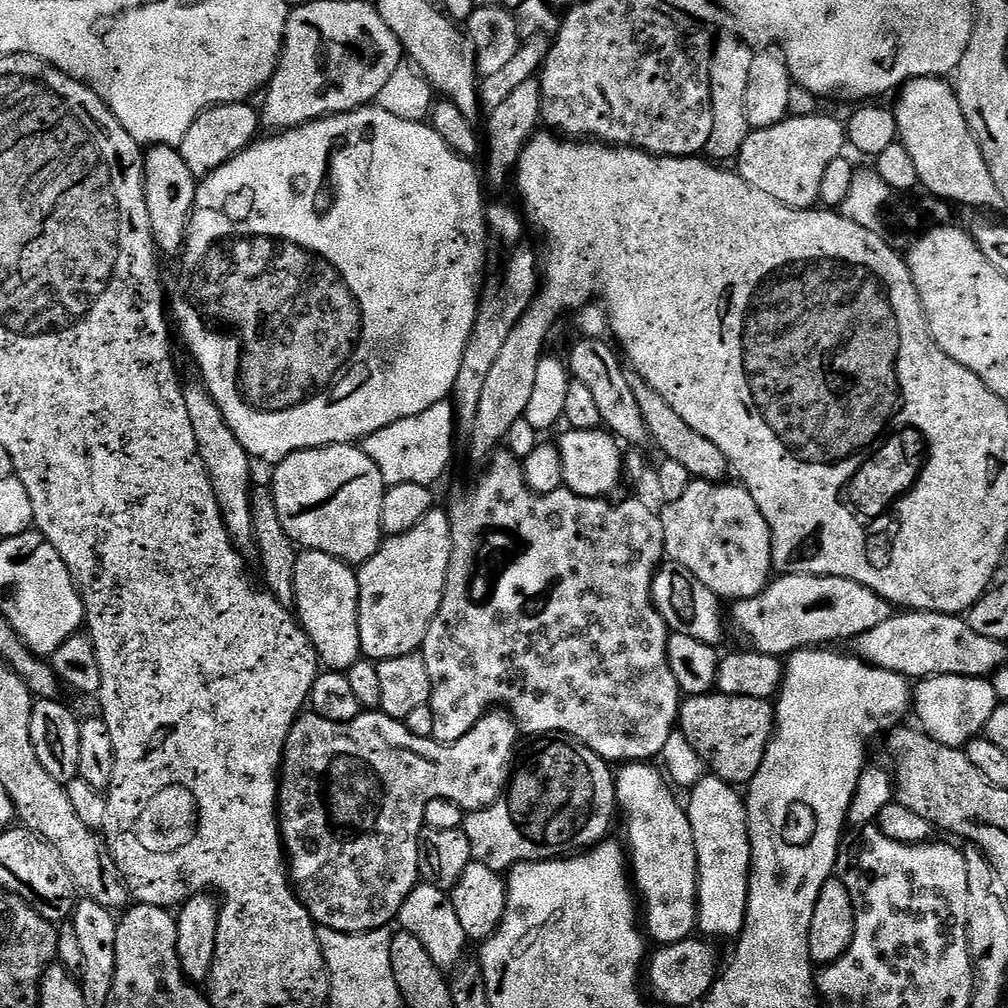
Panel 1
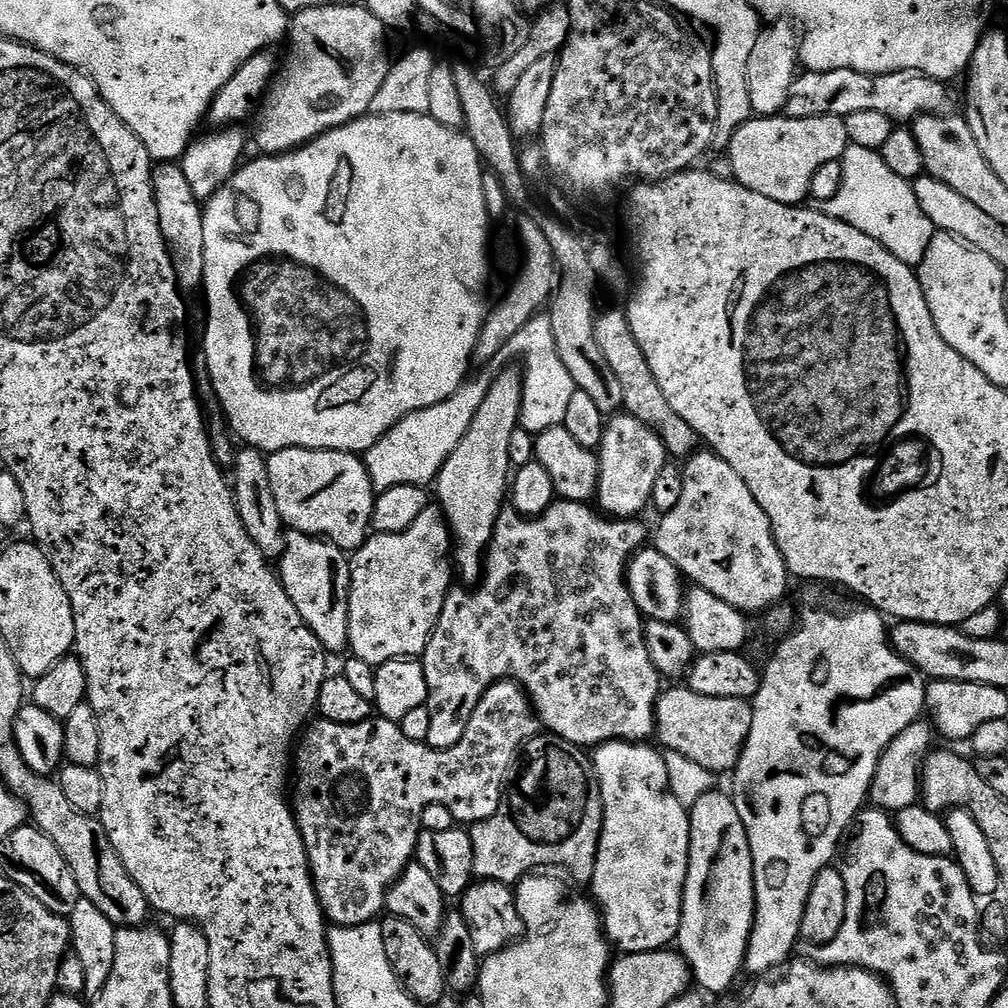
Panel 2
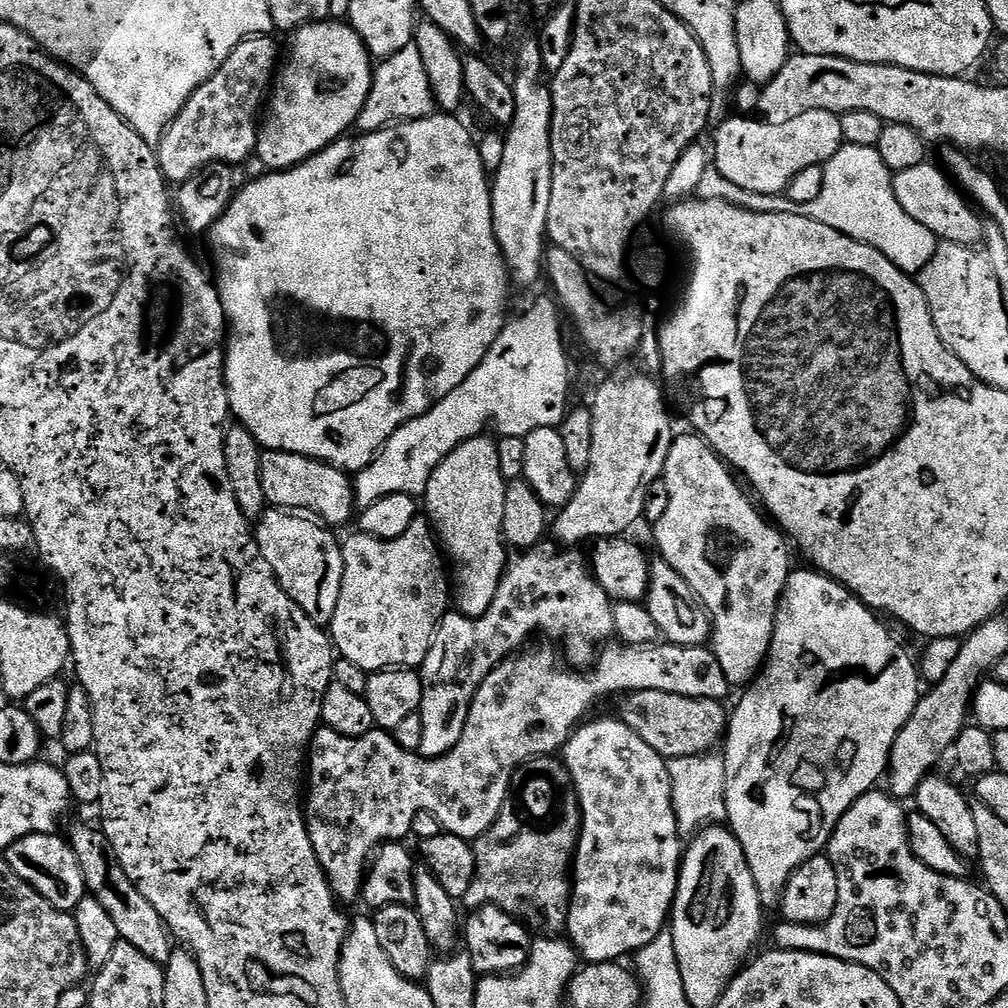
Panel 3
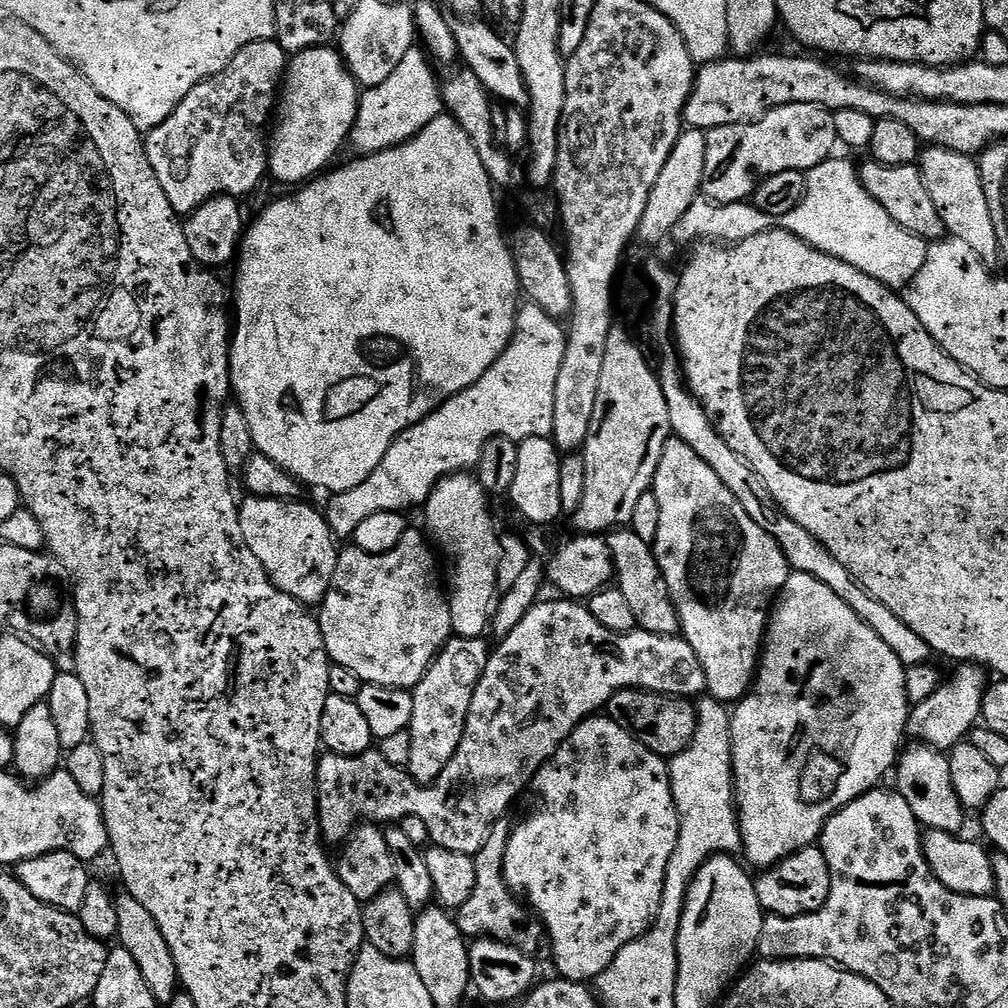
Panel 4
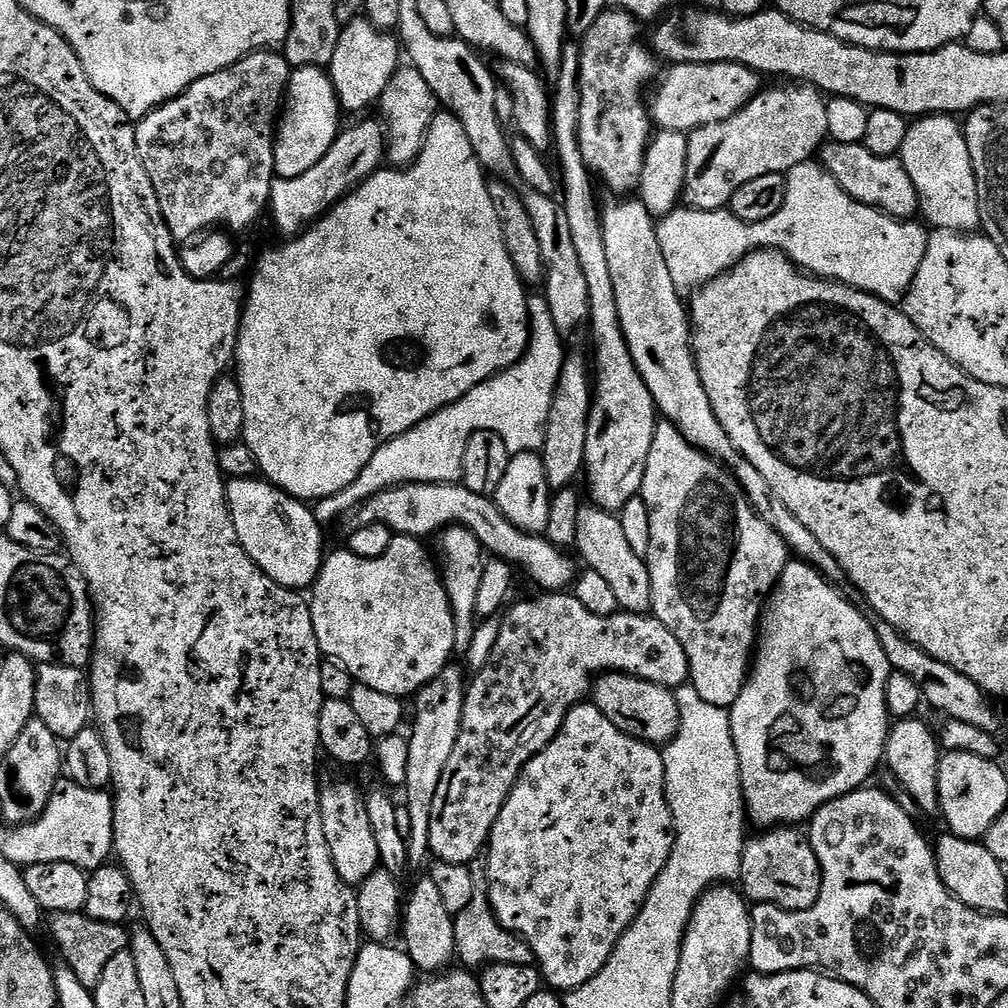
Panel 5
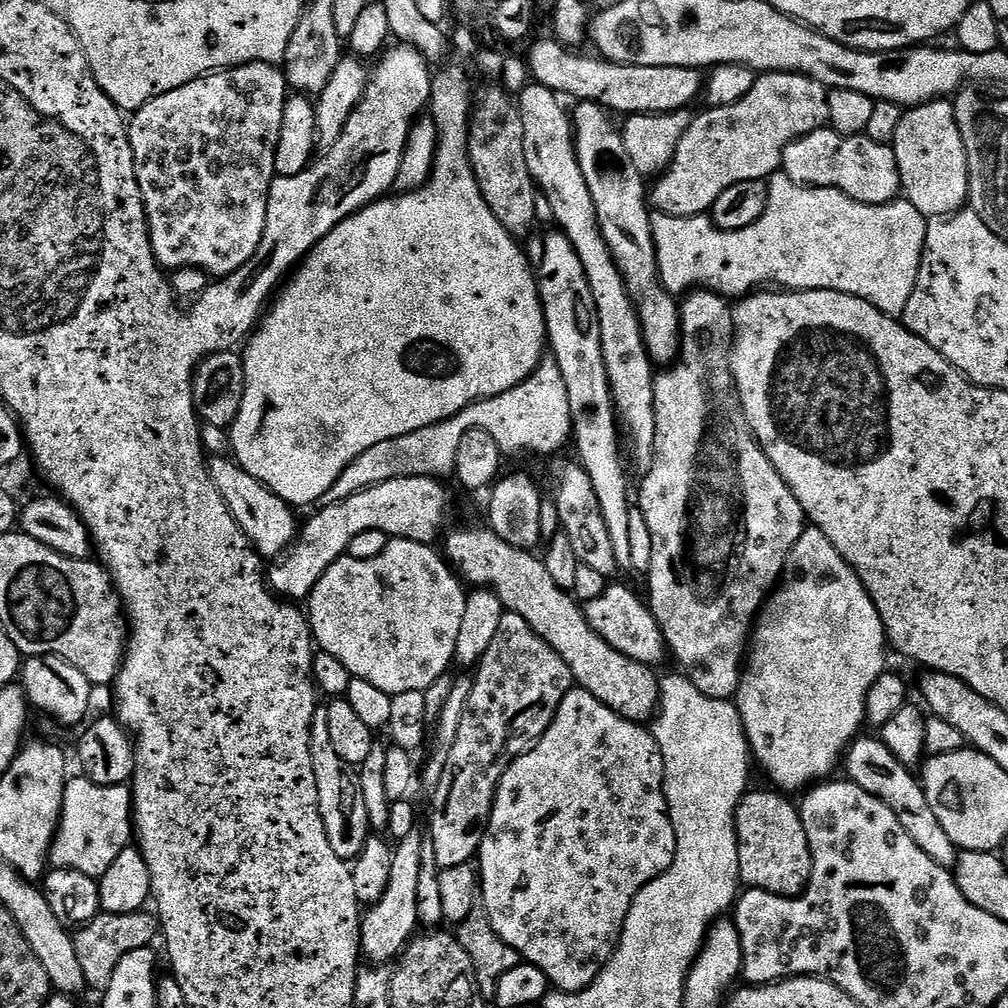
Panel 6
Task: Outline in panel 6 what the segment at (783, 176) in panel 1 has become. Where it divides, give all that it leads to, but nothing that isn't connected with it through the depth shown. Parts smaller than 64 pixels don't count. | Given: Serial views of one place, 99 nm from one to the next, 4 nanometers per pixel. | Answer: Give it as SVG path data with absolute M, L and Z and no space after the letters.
M765 72L757 75L753 84L753 89L741 101L732 105L722 105L720 107L709 107L708 112L704 112L693 119L689 128L681 134L681 140L677 144L676 153L673 154L672 161L657 179L657 184L650 188L650 204L657 212L664 212L667 216L702 216L711 213L714 202L722 190L730 190L730 186L738 186L738 182L750 182L751 180L768 180L772 173L783 165L784 151L790 142L810 134L814 130L825 127L828 124L828 94L829 89L823 88L818 82L814 82L808 76L799 76L797 72Z

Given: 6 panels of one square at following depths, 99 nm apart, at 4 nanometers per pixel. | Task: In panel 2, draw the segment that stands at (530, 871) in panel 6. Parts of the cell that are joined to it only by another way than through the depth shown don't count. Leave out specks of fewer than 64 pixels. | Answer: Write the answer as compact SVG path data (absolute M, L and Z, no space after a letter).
M611 740L608 744L599 745L591 753L592 769L596 772L598 790L602 794L602 806L604 807L604 817L602 818L602 834L598 842L598 854L596 855L596 865L592 875L590 891L591 899L594 901L599 913L600 923L604 926L604 934L608 937L609 945L620 954L642 954L643 952L663 952L669 947L668 944L677 939L680 935L680 923L682 922L682 898L684 897L684 887L686 886L686 874L688 873L688 859L690 858L690 815L689 809L674 798L670 790L670 778L666 774L666 762L663 755L655 747L647 743L626 744L623 740Z

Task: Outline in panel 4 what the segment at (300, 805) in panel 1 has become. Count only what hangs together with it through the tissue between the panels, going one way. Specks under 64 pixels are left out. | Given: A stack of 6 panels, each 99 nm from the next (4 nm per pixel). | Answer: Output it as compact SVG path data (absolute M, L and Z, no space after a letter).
M376 748L352 756L323 753L316 765L316 810L320 814L320 835L329 845L340 846L361 821L400 822L405 816L420 816L420 804L428 804L424 796L432 796L432 788L440 788L440 783L434 780L430 786L422 786L411 772L399 764L390 763Z

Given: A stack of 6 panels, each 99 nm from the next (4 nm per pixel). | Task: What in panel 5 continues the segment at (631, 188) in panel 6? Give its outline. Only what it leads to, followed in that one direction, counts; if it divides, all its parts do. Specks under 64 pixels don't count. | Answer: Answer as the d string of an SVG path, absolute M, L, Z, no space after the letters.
M616 198L613 200L616 200L613 204L605 203L602 208L606 262L610 266L610 278L614 278L614 296L618 298L618 312L624 337L630 346L638 370L656 402L659 415L667 423L675 426L684 435L686 442L690 442L695 448L711 454L715 459L727 465L745 494L748 495L752 508L784 539L784 545L793 557L811 564L829 582L843 581L845 575L840 569L840 564L834 558L834 554L830 554L830 550L826 550L826 546L822 546L822 542L814 534L810 534L808 527L802 526L802 522L798 522L798 518L794 518L790 506L786 506L786 502L782 502L782 498L778 498L778 494L774 494L774 486L770 486L770 482L766 482L766 478L762 478L760 471L754 470L752 463L736 449L730 434L726 434L722 422L718 422L718 414L714 414L710 394L706 394L706 386L702 382L700 371L696 365L696 353L692 347L690 312L686 307L685 297L681 296L679 290L674 286L670 266L666 266L666 258L662 256L662 246L658 246L657 221L647 212L646 206L639 198Z

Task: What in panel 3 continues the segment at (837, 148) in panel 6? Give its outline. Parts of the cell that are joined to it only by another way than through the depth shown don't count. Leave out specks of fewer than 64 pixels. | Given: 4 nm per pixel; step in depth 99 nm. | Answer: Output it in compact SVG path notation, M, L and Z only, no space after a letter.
M925 162L913 166L911 170L895 173L892 185L894 194L898 198L898 206L902 206L902 210L906 210L910 218L914 218L914 222L922 222L926 230L935 234L937 241L969 246L979 245L983 241L985 230L985 225L980 224L981 217L969 207L965 197L954 187L953 181L939 167L937 168L931 162Z

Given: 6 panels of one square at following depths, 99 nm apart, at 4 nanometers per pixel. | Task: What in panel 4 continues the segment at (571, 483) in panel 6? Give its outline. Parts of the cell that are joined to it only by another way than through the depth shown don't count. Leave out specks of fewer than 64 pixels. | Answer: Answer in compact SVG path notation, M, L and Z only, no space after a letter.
M631 530L613 531L607 537L607 542L614 557L615 579L626 602L630 602L630 610L636 616L637 625L645 632L658 632L667 636L679 633L682 628L680 615L676 612L676 604L656 561L653 545L638 538L638 534Z

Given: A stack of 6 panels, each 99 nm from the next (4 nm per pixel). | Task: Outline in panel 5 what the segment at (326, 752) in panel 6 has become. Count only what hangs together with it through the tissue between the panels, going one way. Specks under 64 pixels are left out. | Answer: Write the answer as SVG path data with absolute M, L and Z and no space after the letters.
M325 779L320 786L320 813L334 870L338 870L342 882L359 886L381 867L378 841L374 838L373 827L370 826L370 814L366 814L365 793L360 793L348 780Z

